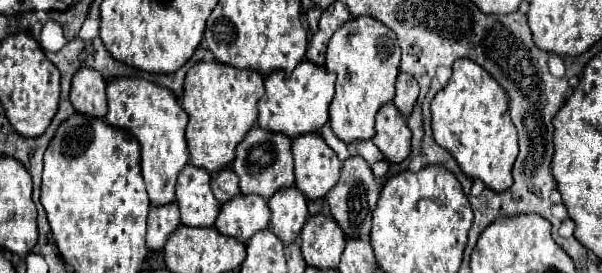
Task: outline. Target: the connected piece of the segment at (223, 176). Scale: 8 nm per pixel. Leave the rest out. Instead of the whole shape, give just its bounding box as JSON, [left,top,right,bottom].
[211,168,239,204]

